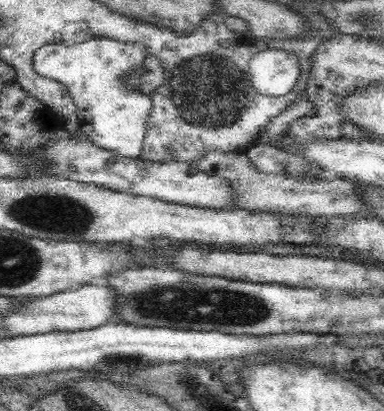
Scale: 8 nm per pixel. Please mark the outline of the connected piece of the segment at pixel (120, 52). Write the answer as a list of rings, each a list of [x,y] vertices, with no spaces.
[[[97,38],[71,48],[60,44],[45,45],[33,53],[32,66],[37,75],[67,86],[77,106],[80,130],[93,145],[128,158],[137,158],[152,99],[141,86],[127,84],[127,77],[137,75],[137,71],[141,73],[139,69],[148,55],[136,43]]]

